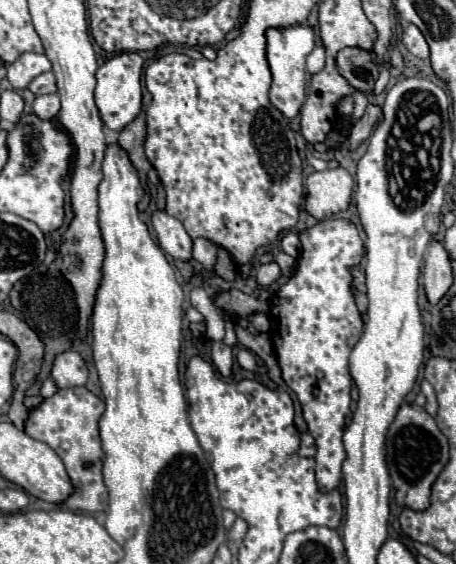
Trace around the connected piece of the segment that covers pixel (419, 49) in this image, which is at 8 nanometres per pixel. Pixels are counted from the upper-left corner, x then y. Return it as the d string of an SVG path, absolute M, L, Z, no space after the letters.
M408 25L408 27L404 29L402 43L406 45L406 49L408 49L412 55L416 55L416 57L420 57L420 59L428 59L428 55L430 55L428 45L426 45L426 41L424 41L424 37L422 37L422 33L420 33L420 29L418 29L416 25Z

